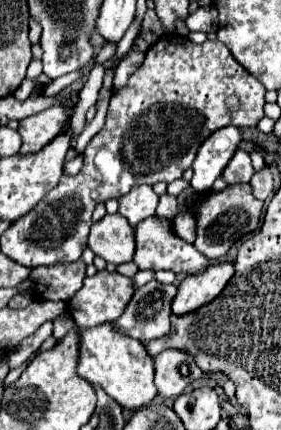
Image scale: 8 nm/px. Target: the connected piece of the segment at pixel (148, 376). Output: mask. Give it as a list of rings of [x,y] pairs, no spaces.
[[[104,323],[102,327],[80,329],[80,355],[78,355],[78,375],[104,389],[116,403],[128,409],[140,409],[156,397],[154,385],[154,365],[142,343],[132,337],[122,335],[114,323]]]

